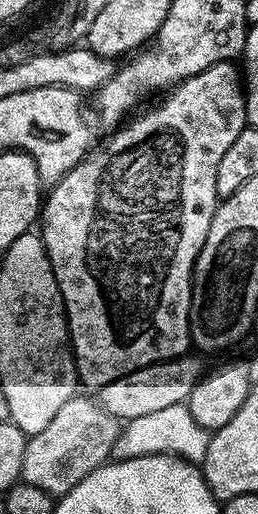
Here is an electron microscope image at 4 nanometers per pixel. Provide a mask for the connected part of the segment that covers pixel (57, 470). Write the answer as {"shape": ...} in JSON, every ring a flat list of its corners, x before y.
{"shape":[[76,394,64,402,52,422,26,442,21,479,32,486,40,486,40,490,55,498,68,494,72,486,110,460,110,451,120,431,120,421,115,416,100,407,97,399,90,397,89,400,82,395]]}

